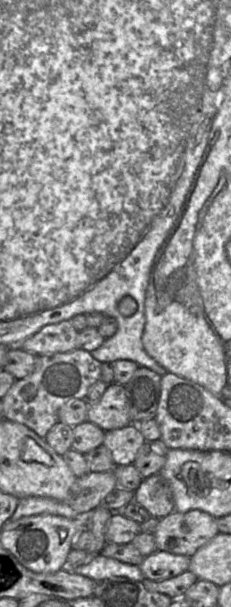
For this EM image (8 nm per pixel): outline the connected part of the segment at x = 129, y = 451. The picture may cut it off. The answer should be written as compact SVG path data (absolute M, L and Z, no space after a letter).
M132 424L105 432L103 445L110 451L115 466L133 464L145 443L138 424Z

